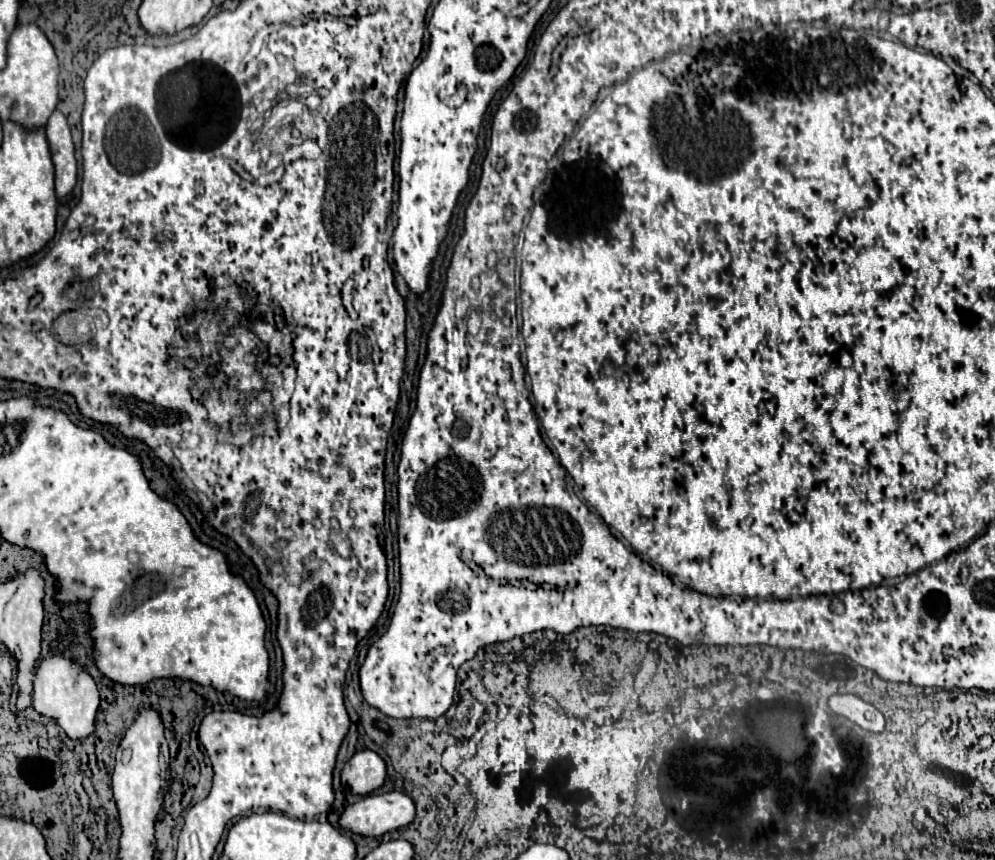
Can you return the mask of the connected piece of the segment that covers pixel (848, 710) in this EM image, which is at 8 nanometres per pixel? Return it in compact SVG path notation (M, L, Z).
M836 694L830 696L828 700L832 712L836 712L838 716L848 718L850 722L858 724L864 730L870 732L884 732L884 716L878 708L874 708L872 704L864 702L862 698L854 696L854 694Z

